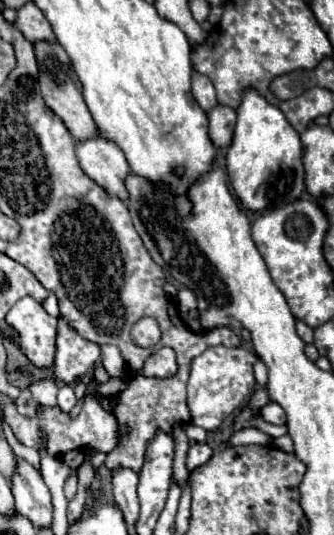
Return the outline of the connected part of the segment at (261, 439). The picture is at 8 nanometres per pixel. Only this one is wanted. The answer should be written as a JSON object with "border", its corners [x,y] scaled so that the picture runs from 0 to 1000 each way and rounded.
{"border":[[[746,798],[746,802],[722,802],[722,806],[698,809],[680,828],[698,832],[698,836],[710,836],[710,832],[757,832],[757,828],[769,828],[769,832],[805,832],[805,824],[811,824],[805,813],[757,802],[757,798]]]}

